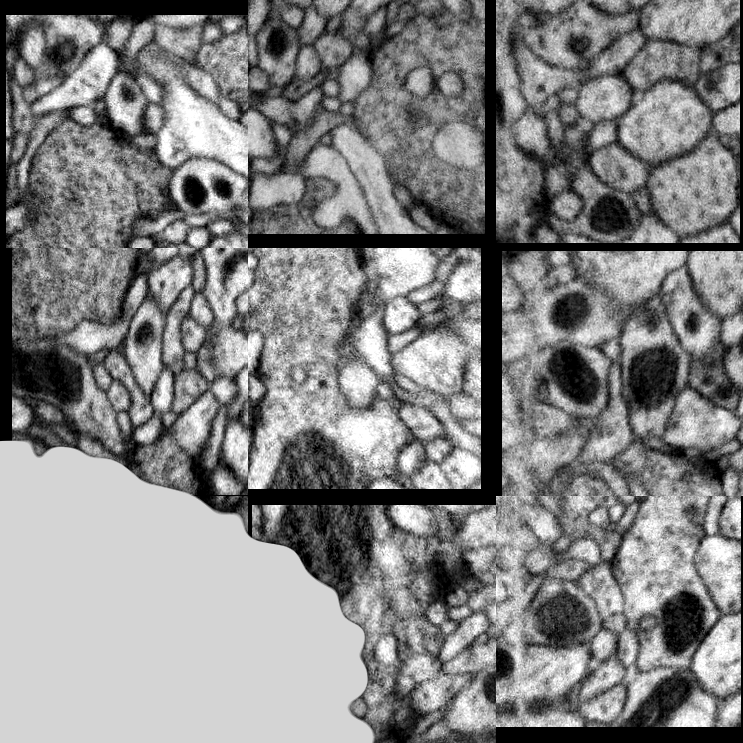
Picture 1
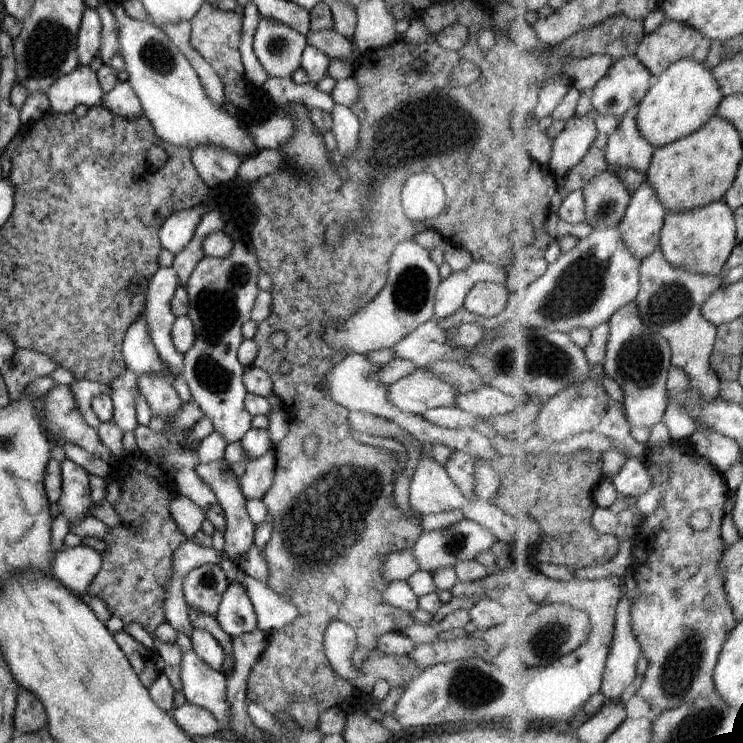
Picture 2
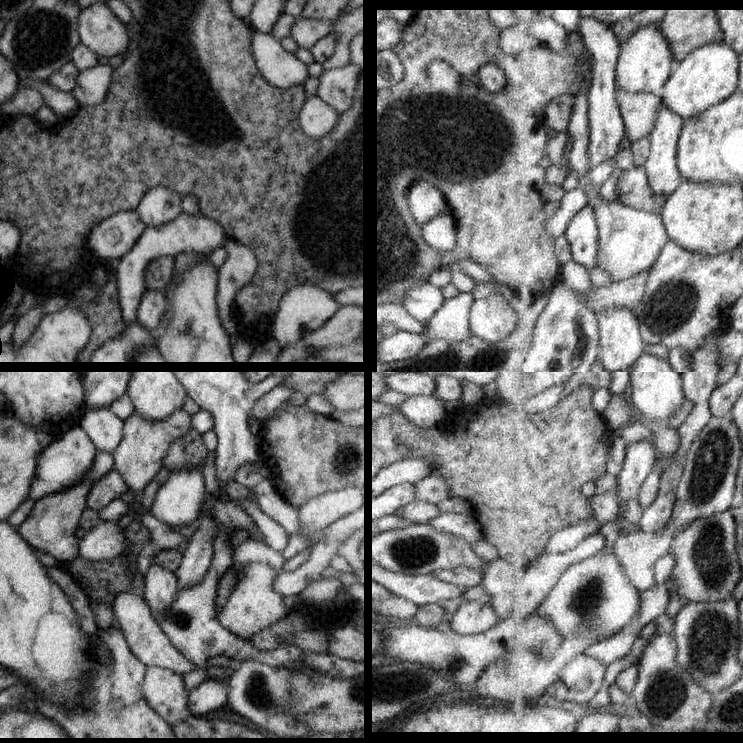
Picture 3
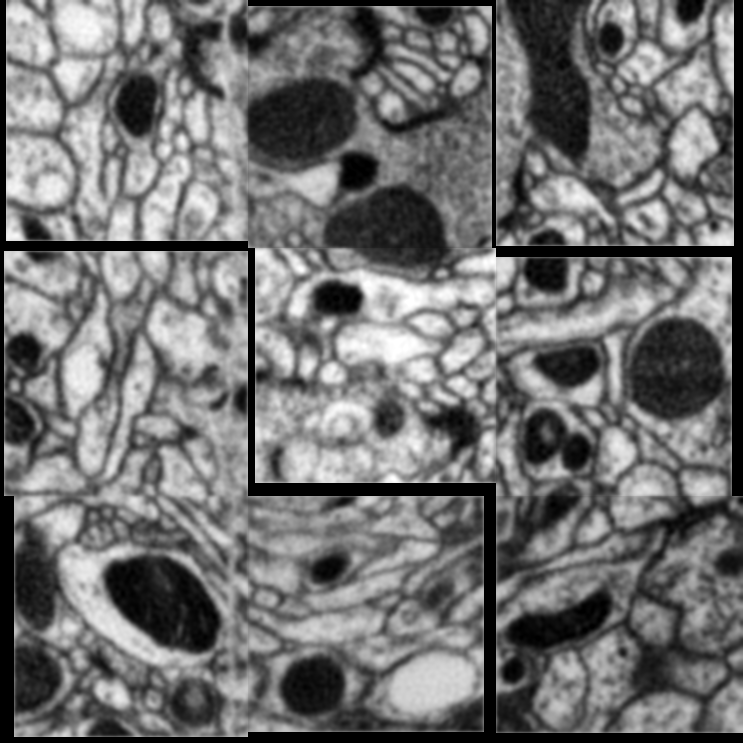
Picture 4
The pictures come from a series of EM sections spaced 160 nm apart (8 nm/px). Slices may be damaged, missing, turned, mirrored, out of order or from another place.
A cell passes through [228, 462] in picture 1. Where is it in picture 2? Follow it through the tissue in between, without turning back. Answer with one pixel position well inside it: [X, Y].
[238, 530]

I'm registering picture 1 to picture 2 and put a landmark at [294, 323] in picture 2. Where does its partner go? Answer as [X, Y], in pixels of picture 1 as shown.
[265, 293]

